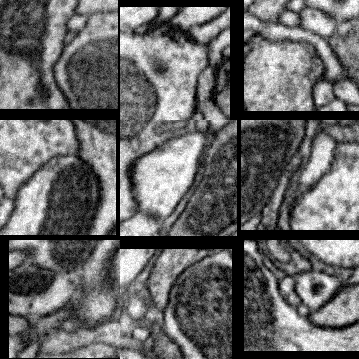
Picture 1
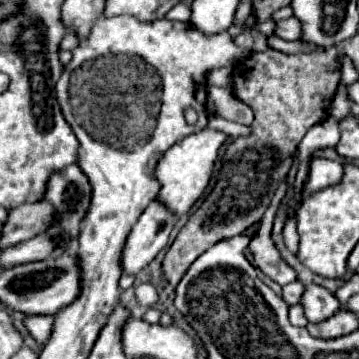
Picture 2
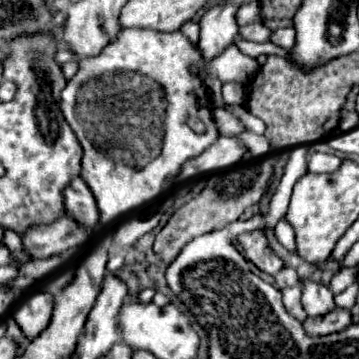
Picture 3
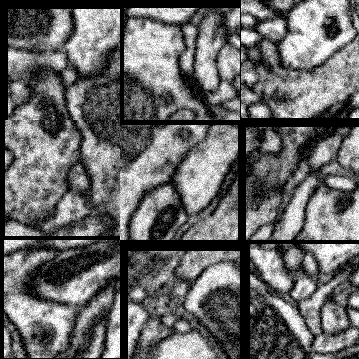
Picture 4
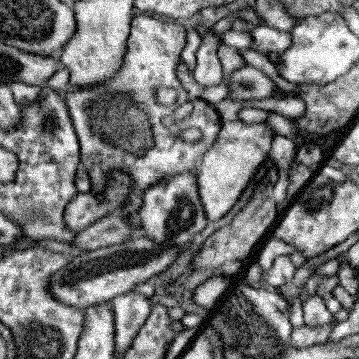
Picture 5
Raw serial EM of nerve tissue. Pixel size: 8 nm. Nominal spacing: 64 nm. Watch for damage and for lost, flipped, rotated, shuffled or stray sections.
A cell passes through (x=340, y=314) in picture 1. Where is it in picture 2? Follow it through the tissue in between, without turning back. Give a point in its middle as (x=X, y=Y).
(x=344, y=322)

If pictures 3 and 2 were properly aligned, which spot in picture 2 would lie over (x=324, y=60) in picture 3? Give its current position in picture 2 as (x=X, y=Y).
(x=319, y=52)

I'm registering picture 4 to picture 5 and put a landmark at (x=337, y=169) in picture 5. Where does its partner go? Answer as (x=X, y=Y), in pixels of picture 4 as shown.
(x=353, y=182)

